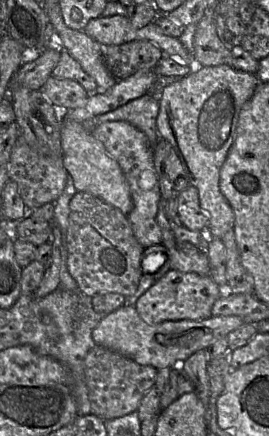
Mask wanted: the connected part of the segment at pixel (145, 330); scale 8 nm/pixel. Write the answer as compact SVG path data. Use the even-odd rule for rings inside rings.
M123 305L106 315L92 331L92 339L96 345L116 351L140 365L149 365L157 370L179 366L193 353L206 349L213 341L227 336L245 322L238 316L211 316L204 320L163 321L158 324L148 324L143 321L134 306Z

